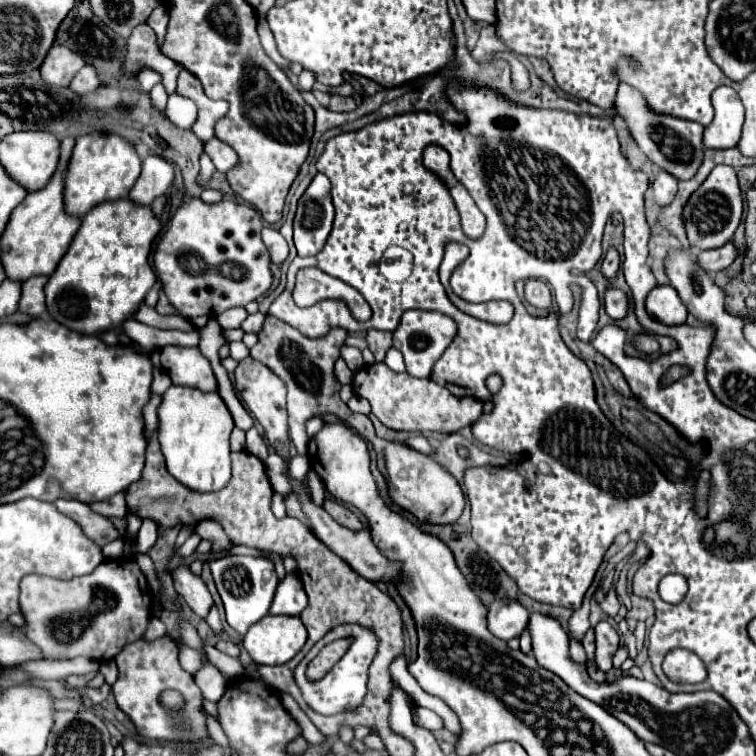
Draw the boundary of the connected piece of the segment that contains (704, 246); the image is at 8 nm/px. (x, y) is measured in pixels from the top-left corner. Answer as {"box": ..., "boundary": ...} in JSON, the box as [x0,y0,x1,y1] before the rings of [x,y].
{"box":[684,166,742,250],"boundary":[[[716,166],[684,208],[684,222],[690,246],[698,250],[708,250],[726,244],[740,224],[740,216],[742,216],[742,192],[738,186],[736,170],[732,166]]]}

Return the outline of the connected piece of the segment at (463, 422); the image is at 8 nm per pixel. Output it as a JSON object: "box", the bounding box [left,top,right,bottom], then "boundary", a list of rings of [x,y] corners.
{"box":[352,364,482,434],"boundary":[[[372,364],[360,368],[354,374],[352,386],[358,396],[370,402],[372,414],[392,430],[452,434],[468,424],[474,424],[482,416],[480,400],[456,398],[444,386],[438,386],[430,378],[414,378],[410,374],[398,374],[390,370],[386,364]]]}

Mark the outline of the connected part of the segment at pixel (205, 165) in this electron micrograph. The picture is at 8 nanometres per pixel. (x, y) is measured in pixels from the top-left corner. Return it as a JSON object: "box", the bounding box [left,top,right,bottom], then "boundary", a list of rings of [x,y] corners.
{"box":[198,154,214,186],"boundary":[[[202,154],[202,158],[200,158],[200,176],[198,176],[198,184],[200,186],[204,186],[210,178],[212,178],[212,174],[214,174],[214,164],[212,164],[212,160],[206,156],[206,154]]]}

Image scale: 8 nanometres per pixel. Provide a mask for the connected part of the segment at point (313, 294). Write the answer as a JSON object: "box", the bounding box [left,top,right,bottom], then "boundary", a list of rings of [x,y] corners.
{"box":[294,268,370,314],"boundary":[[[304,268],[296,276],[294,300],[298,306],[312,306],[326,298],[342,298],[348,308],[354,308],[356,314],[370,312],[366,300],[356,292],[356,288],[348,286],[346,282],[324,274],[318,268]]]}

